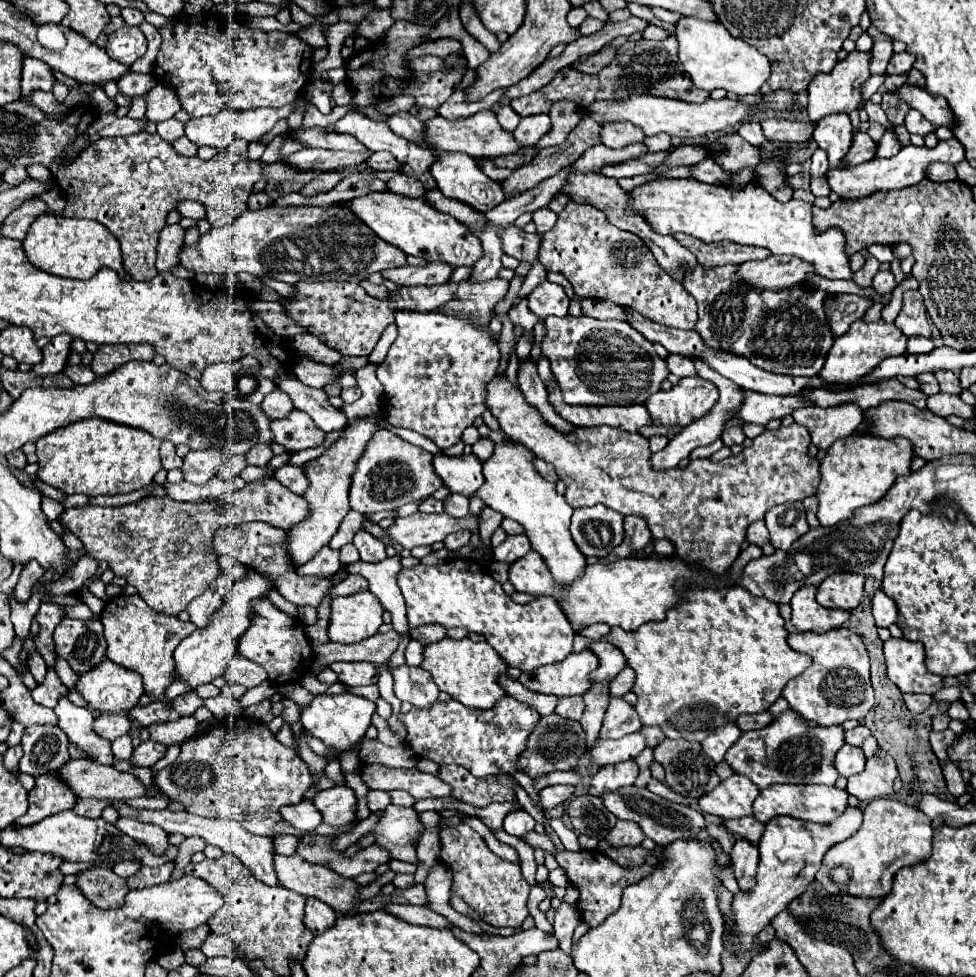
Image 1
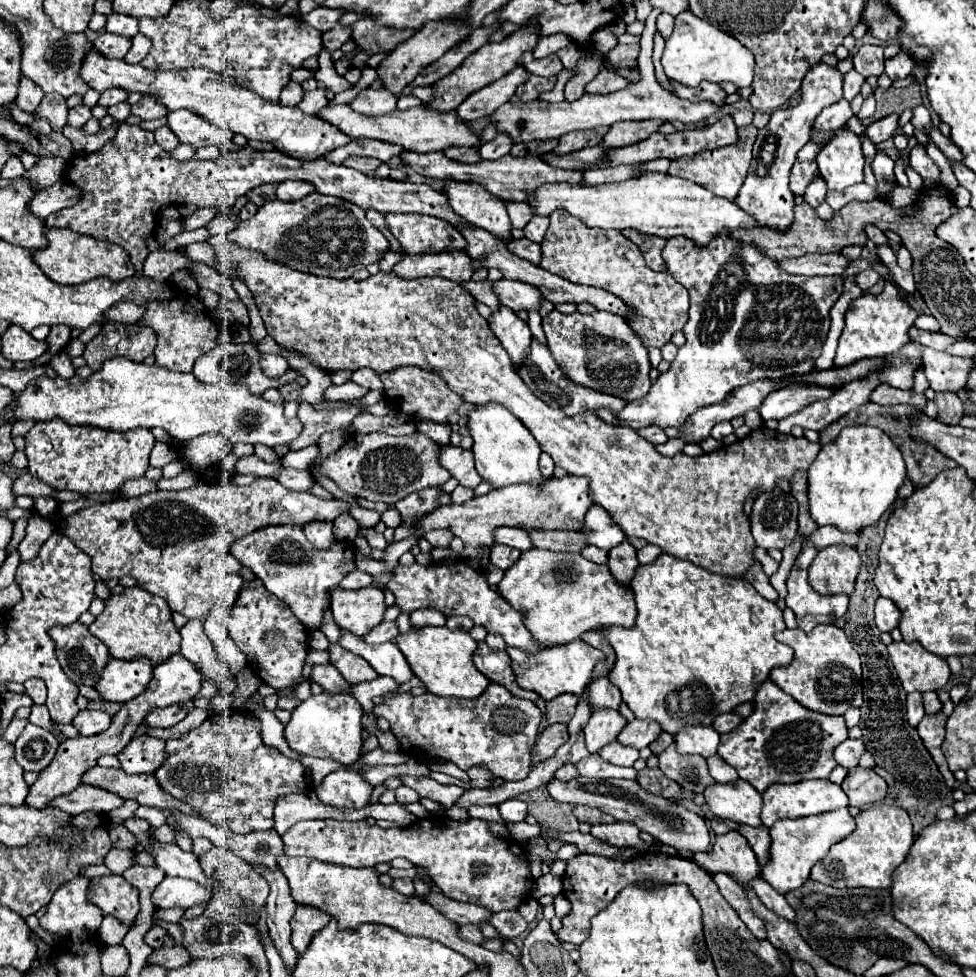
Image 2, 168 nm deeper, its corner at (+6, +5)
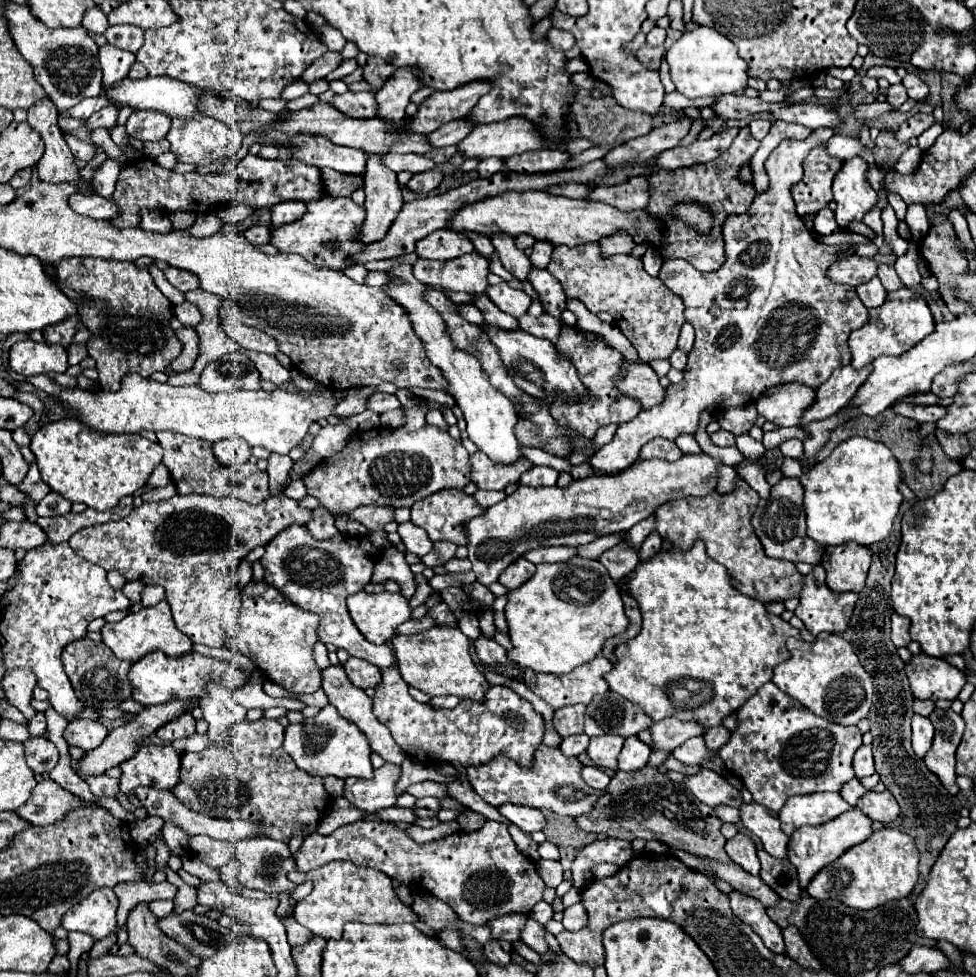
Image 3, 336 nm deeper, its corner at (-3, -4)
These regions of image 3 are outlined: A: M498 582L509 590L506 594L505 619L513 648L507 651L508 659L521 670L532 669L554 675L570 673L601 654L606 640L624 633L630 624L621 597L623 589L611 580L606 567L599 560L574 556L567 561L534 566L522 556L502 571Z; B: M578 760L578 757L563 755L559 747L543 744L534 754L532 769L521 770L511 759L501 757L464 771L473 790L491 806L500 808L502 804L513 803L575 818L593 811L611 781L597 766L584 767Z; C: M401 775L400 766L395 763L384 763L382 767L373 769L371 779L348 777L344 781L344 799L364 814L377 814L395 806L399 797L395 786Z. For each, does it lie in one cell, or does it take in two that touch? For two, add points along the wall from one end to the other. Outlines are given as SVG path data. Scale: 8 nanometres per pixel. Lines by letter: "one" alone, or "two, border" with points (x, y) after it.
A: two, border (536, 566), (529, 578), (520, 586), (509, 590)
B: two, border (584, 767), (580, 772), (581, 778), (593, 788), (604, 790)
C: one

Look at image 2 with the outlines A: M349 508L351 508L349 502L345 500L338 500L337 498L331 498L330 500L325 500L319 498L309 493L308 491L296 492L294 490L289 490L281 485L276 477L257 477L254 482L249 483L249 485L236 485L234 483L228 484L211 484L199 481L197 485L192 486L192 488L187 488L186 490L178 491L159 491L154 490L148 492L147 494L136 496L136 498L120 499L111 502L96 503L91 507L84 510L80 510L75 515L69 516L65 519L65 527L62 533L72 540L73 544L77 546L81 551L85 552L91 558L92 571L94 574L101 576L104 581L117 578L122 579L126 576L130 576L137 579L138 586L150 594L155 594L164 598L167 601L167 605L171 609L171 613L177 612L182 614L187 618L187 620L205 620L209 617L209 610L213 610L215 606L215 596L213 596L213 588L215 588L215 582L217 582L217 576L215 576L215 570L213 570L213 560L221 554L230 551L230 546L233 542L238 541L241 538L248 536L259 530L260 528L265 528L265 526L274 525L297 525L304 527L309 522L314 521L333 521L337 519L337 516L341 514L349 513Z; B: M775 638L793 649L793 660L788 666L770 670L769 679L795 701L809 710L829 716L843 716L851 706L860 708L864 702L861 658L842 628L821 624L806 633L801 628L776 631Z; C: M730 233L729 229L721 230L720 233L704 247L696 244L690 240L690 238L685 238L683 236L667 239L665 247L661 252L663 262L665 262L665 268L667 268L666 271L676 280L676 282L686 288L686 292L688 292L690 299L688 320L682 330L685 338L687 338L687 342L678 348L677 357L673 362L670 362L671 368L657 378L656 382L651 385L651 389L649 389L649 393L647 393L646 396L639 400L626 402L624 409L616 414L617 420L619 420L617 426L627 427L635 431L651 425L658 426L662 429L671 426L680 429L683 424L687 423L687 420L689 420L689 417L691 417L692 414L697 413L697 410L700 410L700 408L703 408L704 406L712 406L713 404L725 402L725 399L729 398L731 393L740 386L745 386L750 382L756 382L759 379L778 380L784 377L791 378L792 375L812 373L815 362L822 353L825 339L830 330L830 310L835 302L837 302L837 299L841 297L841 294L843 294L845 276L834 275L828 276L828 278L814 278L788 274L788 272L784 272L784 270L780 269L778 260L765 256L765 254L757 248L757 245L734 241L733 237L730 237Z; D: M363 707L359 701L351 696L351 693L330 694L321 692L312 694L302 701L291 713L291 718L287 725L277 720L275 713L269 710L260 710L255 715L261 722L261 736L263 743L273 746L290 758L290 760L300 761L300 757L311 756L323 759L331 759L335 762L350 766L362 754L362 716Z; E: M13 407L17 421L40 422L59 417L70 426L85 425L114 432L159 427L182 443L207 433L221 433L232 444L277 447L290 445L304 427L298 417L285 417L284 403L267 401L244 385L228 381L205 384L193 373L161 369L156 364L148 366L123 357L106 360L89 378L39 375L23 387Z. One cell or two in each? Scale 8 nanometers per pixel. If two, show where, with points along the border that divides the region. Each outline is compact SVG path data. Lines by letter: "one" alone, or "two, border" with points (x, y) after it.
A: one
B: one
C: one
D: two, border (284, 725), (283, 738), (288, 746), (300, 756)
E: one

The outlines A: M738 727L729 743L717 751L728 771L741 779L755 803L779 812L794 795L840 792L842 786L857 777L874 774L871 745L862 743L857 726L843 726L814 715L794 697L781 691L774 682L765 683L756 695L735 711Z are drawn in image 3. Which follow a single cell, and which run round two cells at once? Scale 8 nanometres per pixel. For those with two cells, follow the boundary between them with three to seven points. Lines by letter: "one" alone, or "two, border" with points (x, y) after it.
A: two, border (862, 743), (852, 758), (851, 764), (855, 776)

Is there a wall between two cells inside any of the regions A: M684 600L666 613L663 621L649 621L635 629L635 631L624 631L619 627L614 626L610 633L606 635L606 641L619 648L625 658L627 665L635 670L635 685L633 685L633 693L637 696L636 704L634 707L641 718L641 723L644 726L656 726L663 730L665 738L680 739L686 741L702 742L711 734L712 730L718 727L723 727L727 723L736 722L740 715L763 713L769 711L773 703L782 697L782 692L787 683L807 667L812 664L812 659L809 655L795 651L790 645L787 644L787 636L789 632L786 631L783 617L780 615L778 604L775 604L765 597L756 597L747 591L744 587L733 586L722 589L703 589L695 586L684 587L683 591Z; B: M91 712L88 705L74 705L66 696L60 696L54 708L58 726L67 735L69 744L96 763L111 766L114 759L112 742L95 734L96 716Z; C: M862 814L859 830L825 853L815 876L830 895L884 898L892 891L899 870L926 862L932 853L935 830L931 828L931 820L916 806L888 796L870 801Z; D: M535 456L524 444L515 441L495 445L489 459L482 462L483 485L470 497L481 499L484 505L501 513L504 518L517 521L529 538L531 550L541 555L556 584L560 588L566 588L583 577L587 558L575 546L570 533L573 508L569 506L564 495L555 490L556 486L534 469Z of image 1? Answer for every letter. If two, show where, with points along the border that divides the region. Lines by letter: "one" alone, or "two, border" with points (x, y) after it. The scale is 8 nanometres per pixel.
A: one
B: one
C: one
D: one

